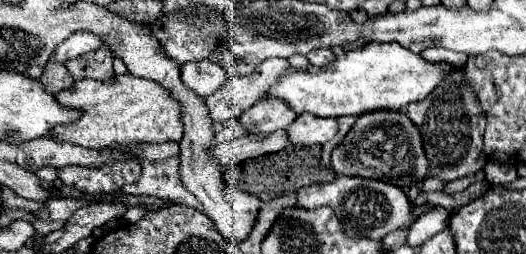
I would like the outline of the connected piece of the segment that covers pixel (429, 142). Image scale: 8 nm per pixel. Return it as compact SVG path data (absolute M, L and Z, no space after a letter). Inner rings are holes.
M456 68L456 76L452 76L448 84L440 84L440 88L436 88L436 92L428 96L428 100L412 104L412 108L408 108L406 114L420 130L424 152L430 162L430 178L450 182L484 170L488 162L488 158L482 152L486 120L480 112L480 104L472 100L472 92L464 88L464 80L460 80L460 68Z

